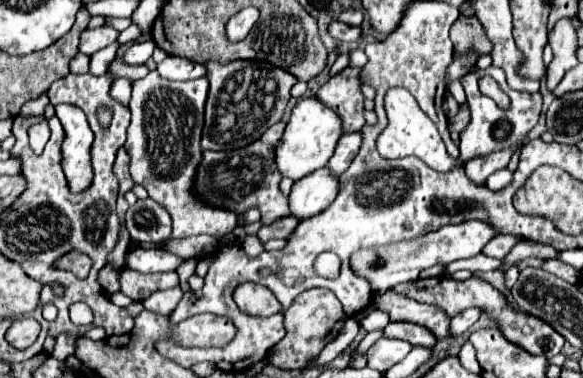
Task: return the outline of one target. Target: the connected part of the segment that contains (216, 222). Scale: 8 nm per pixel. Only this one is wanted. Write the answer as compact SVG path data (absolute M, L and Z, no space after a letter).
M149 72L145 78L133 82L133 96L131 96L131 104L129 104L131 124L127 128L127 142L125 142L125 150L131 158L131 164L129 164L131 178L133 178L133 182L141 184L149 192L149 198L159 202L171 214L171 220L173 220L171 238L187 238L187 236L195 236L195 234L211 234L215 238L221 238L237 226L235 212L201 204L191 192L195 168L201 158L199 140L201 140L207 92L209 92L209 82L205 78L187 80L187 82L171 82L171 80L161 78L157 72Z

